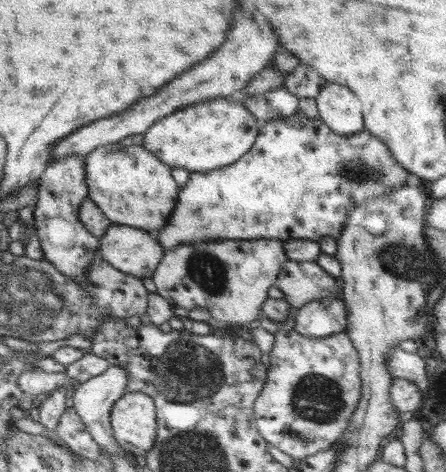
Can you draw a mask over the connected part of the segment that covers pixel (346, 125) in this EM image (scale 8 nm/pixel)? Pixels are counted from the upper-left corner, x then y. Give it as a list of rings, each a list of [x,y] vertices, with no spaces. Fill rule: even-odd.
[[[326,81],[315,99],[320,118],[336,134],[350,136],[367,130],[361,99],[343,83]]]

